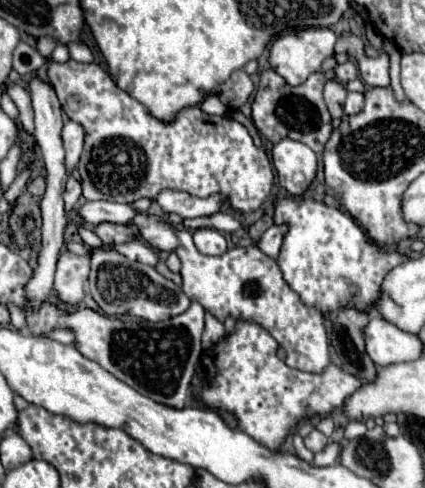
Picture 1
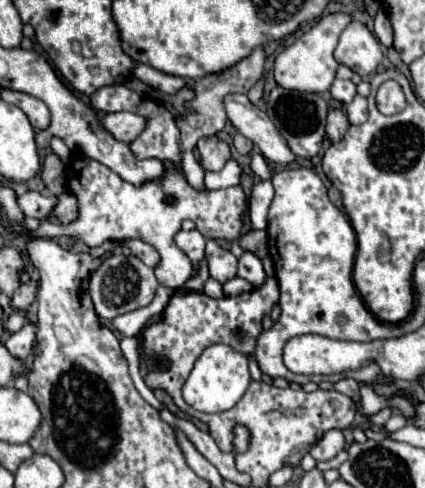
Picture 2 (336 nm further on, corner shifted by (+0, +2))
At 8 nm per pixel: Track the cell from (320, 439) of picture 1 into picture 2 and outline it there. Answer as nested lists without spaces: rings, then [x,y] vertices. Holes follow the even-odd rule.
[[[329,430],[313,448],[311,448],[311,456],[315,460],[331,460],[335,458],[341,450],[345,448],[345,438],[343,438],[343,432],[341,430]]]

